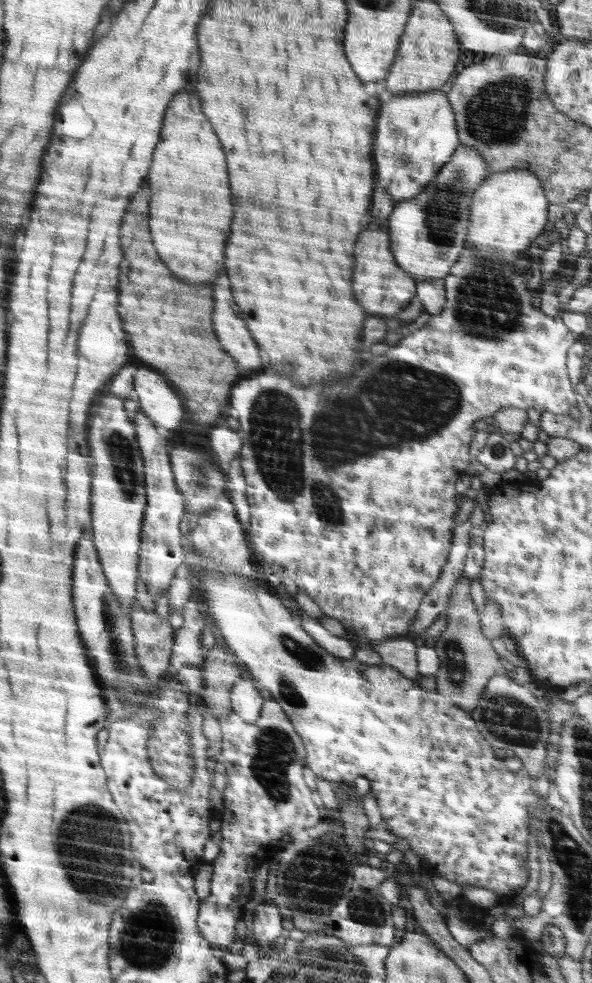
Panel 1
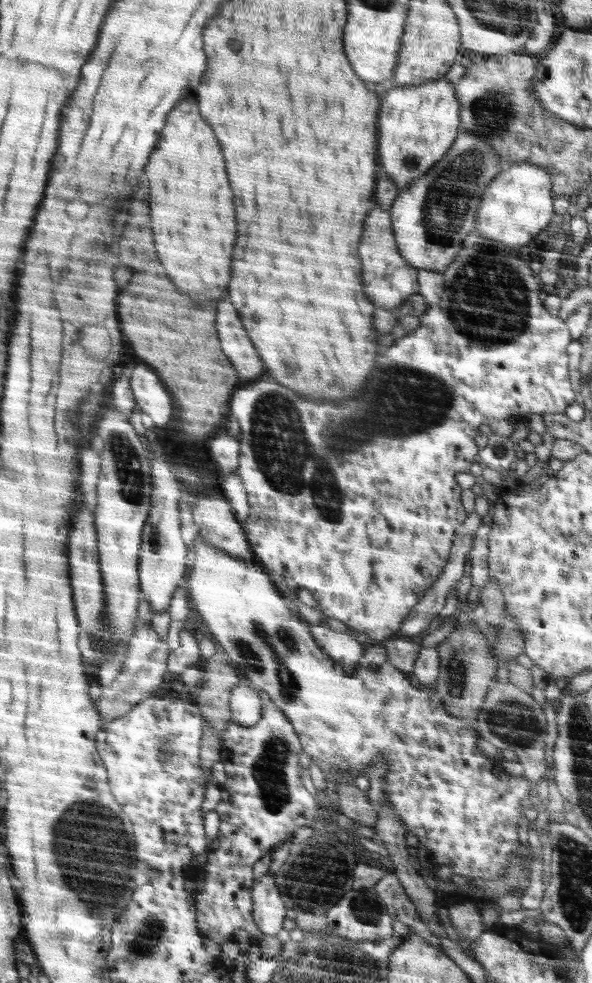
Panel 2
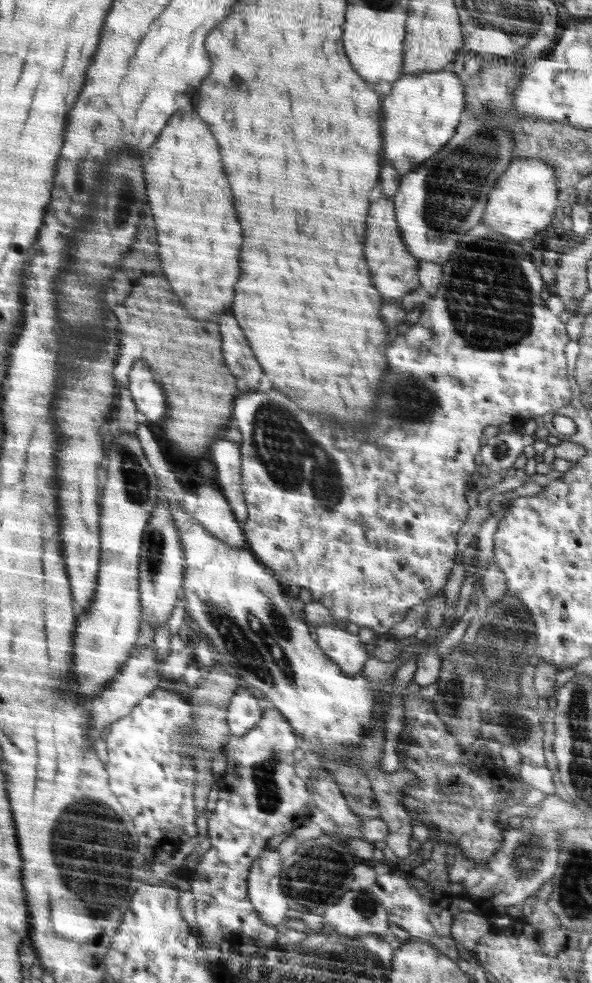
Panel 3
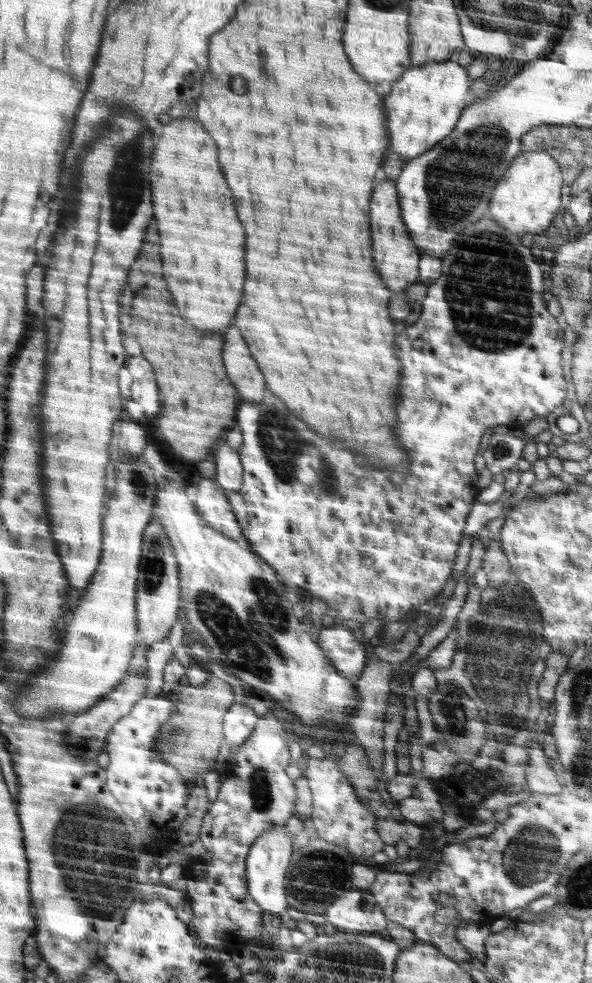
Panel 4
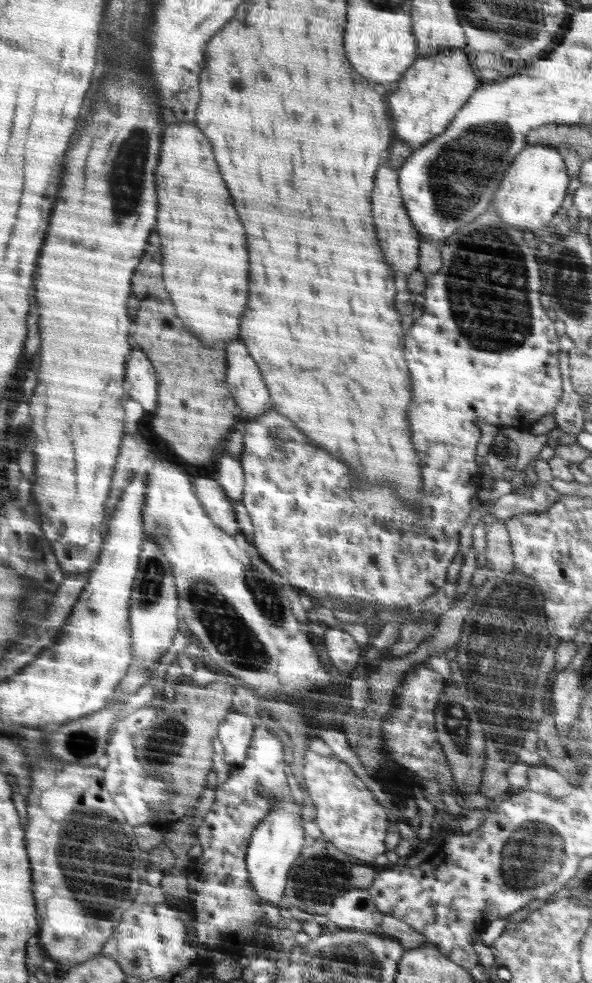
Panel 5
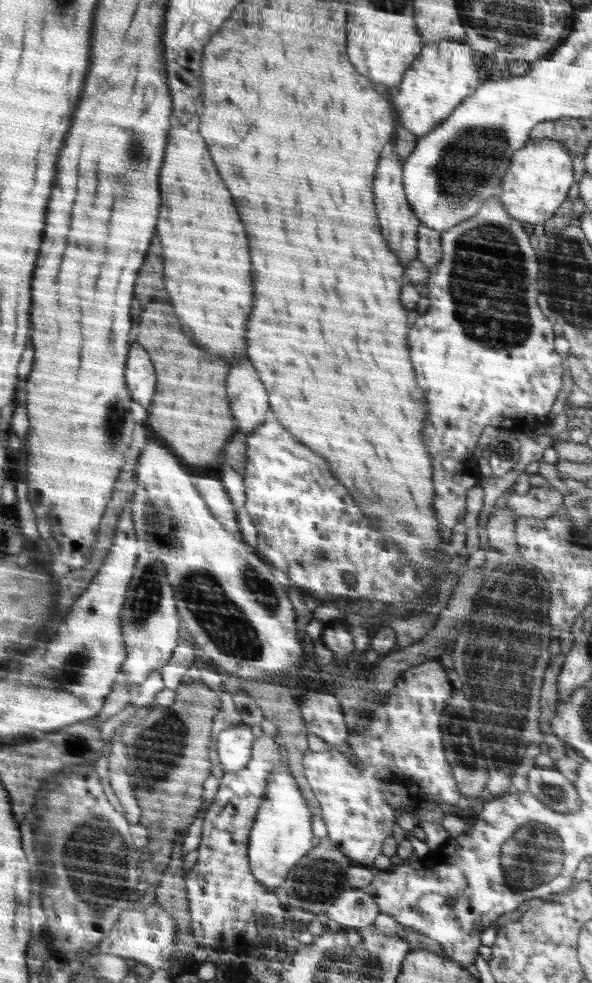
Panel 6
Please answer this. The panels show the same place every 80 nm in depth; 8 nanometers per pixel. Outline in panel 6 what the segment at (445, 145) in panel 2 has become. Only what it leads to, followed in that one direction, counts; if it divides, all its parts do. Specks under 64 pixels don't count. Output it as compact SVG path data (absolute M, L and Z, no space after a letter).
M424 42L417 61L410 66L398 91L392 95L394 106L400 109L399 126L419 138L433 132L441 122L447 120L453 110L466 97L470 97L480 84L474 53L467 42Z

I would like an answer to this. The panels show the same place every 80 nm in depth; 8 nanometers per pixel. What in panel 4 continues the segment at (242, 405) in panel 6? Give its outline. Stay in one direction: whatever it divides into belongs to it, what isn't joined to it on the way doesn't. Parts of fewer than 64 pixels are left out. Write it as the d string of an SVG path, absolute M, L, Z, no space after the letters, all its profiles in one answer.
M230 324L224 330L226 338L226 370L230 370L230 378L238 382L238 394L242 400L260 402L264 396L264 376L260 374L258 365L250 356L246 342L240 336L240 330Z

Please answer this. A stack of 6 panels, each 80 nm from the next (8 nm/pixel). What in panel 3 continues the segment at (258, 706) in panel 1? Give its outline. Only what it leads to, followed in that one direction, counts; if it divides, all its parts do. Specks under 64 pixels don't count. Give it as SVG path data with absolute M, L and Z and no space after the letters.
M240 688L240 690L235 690L236 694L232 696L230 700L230 706L228 706L228 720L230 720L230 734L246 734L250 728L254 728L258 721L260 720L260 708L258 708L258 702L256 698Z

